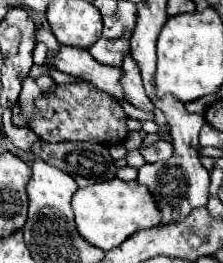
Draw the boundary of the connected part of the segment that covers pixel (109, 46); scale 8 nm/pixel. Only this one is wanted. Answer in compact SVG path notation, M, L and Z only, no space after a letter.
M125 32L123 36L115 38L115 40L101 38L101 40L97 40L97 42L89 48L89 54L91 54L97 62L101 62L101 64L121 66L121 64L123 64L123 58L125 58L127 52L129 52L129 38L131 38L129 32Z

